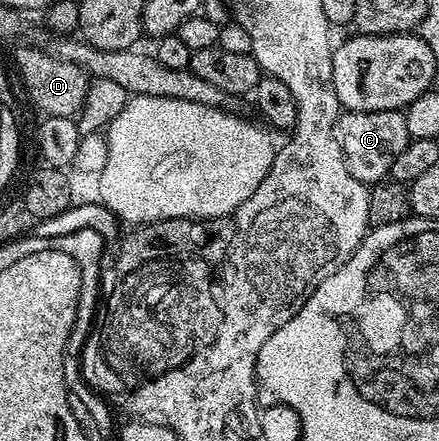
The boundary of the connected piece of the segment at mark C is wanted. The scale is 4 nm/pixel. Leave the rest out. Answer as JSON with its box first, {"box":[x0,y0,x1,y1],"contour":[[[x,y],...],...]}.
{"box":[338,110,412,184],"contour":[[[347,110],[338,115],[338,139],[346,157],[348,172],[352,172],[356,180],[367,184],[377,184],[383,181],[390,173],[392,160],[396,160],[396,156],[400,156],[400,152],[404,152],[404,148],[412,141],[405,113],[401,110],[377,110],[367,114],[359,110]]]}

